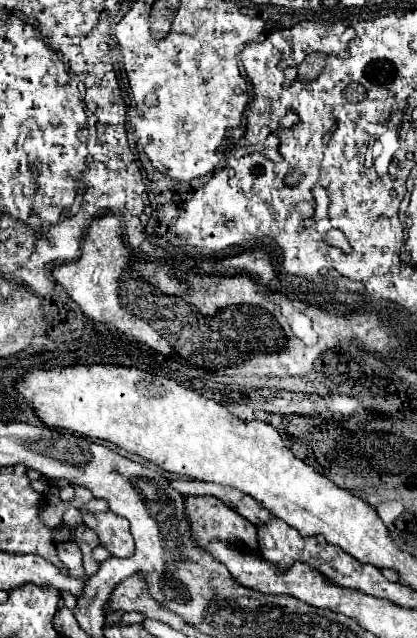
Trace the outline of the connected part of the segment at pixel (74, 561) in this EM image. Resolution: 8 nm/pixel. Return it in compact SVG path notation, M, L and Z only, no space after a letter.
M74 541L58 543L58 559L68 567L68 573L73 577L86 577L84 567L82 567L82 551Z

